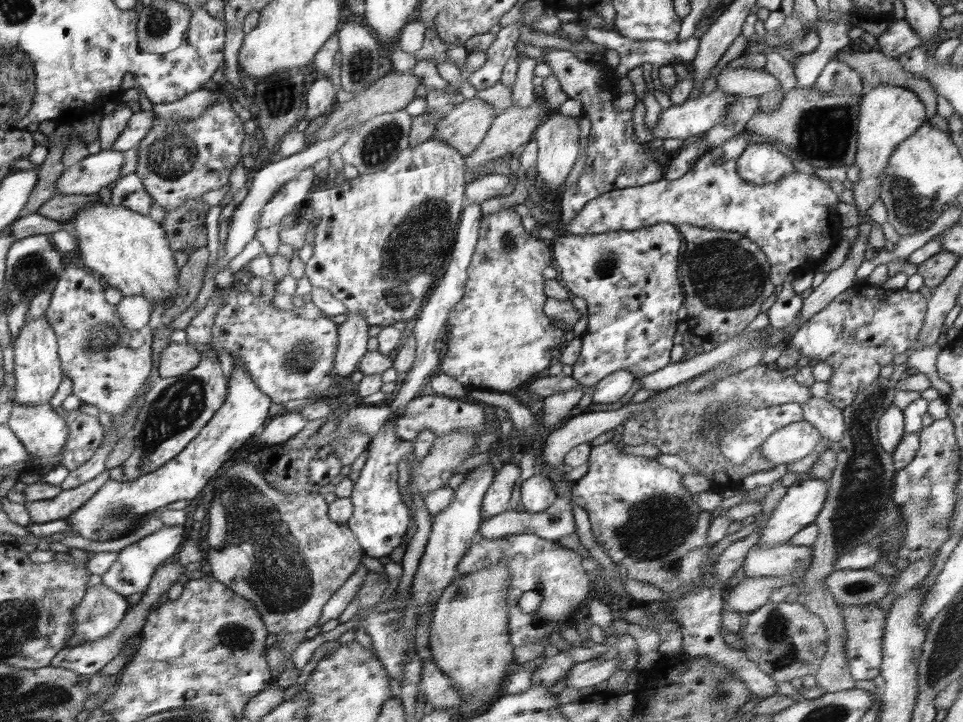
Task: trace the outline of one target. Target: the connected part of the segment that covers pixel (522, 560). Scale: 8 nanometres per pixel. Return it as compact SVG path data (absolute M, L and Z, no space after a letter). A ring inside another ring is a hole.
M536 533L513 534L498 539L480 537L462 556L457 570L461 575L468 575L496 563L508 565L512 575L506 594L506 607L509 608L509 635L515 647L528 642L540 642L540 639L546 639L552 632L561 632L564 630L562 626L566 624L568 616L576 610L576 606L588 600L590 576L582 568L582 556L554 540L546 540ZM528 590L539 592L542 601L537 610L524 613L518 606L518 600L522 593ZM540 620L546 620L545 627L536 625Z

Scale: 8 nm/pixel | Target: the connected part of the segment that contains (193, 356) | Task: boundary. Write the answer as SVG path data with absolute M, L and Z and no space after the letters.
M171 343L158 358L158 372L162 378L170 378L187 374L196 368L202 360L202 355L188 344Z

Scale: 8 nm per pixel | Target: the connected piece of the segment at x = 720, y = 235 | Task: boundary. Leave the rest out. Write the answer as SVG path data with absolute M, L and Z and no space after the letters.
M680 224L677 228L686 242L678 270L684 288L684 306L687 308L684 320L689 326L689 333L704 342L727 342L760 314L762 302L777 290L771 280L768 258L760 246L734 232L690 224Z

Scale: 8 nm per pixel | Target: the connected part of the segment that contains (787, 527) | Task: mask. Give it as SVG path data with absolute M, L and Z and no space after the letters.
M811 478L806 481L800 481L788 488L780 503L774 509L766 525L762 528L762 536L756 542L756 545L768 545L774 547L777 544L788 543L803 528L810 524L816 524L818 515L821 514L822 507L825 506L826 499L829 496L829 482Z

